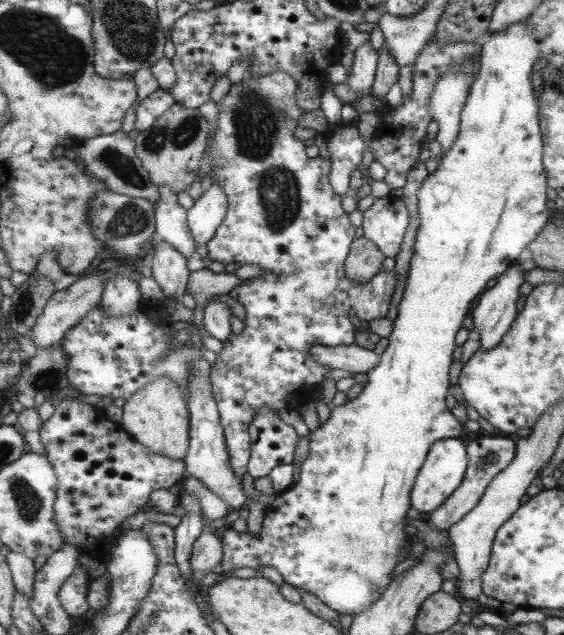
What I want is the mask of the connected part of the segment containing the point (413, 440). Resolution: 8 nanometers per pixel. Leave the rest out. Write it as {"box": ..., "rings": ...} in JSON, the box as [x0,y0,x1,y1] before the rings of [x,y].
{"box":[219,21,548,616],"rings":[[[525,21],[513,23],[505,27],[502,31],[490,33],[488,40],[480,47],[480,67],[478,76],[474,82],[469,85],[465,102],[463,103],[460,115],[460,126],[453,145],[449,147],[448,152],[444,152],[441,160],[437,163],[434,171],[428,172],[425,180],[422,181],[417,191],[417,211],[419,226],[414,238],[413,254],[409,260],[406,285],[397,307],[396,318],[392,321],[393,327],[387,337],[388,344],[380,355],[380,360],[376,367],[373,367],[365,374],[368,380],[365,382],[361,392],[353,400],[346,400],[342,406],[334,407],[329,413],[329,419],[326,423],[310,432],[308,437],[308,454],[300,463],[300,475],[298,481],[293,483],[286,491],[274,495],[273,502],[266,506],[261,521],[260,531],[257,536],[253,536],[248,530],[243,532],[235,531],[231,527],[225,527],[219,530],[221,541],[222,558],[221,571],[228,573],[232,569],[248,567],[248,569],[264,569],[264,567],[274,567],[284,583],[293,585],[297,589],[303,589],[306,593],[314,594],[326,607],[333,609],[336,613],[354,616],[357,613],[370,609],[370,606],[381,597],[387,587],[391,585],[393,577],[390,573],[396,564],[402,560],[402,551],[408,545],[408,539],[404,535],[404,525],[406,525],[406,511],[410,509],[408,495],[410,489],[413,489],[414,479],[421,470],[421,465],[429,454],[430,447],[435,442],[442,439],[458,437],[460,433],[460,423],[452,417],[452,413],[444,405],[444,397],[448,393],[448,369],[452,365],[452,351],[454,351],[454,335],[462,327],[464,315],[470,309],[470,303],[484,291],[486,283],[494,279],[496,275],[504,274],[509,269],[509,265],[516,261],[520,251],[526,248],[530,242],[540,233],[548,219],[546,211],[546,182],[548,175],[544,175],[542,169],[542,142],[540,120],[537,116],[538,104],[534,97],[533,86],[530,83],[530,71],[535,61],[541,57],[537,48],[536,41],[523,26]]]}

